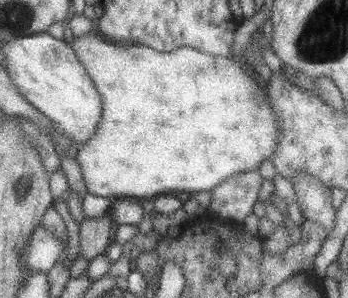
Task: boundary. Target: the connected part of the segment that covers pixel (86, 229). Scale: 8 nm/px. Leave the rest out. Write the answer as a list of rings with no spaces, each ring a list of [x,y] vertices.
[[[107,214],[99,218],[84,218],[79,222],[79,258],[93,260],[101,256],[112,243],[117,227]]]

